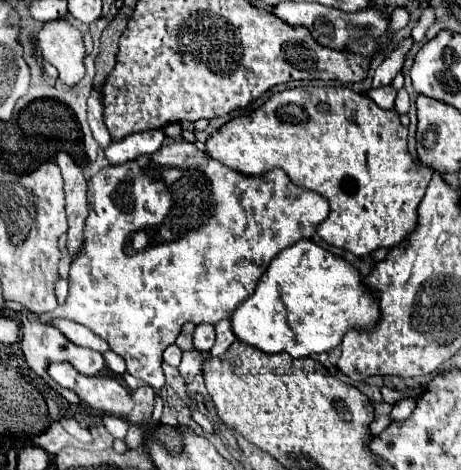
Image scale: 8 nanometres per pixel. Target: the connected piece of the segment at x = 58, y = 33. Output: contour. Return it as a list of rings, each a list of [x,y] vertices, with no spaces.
[[[66,20],[46,22],[38,34],[42,58],[56,66],[58,78],[66,86],[74,86],[84,76],[84,44],[82,34]]]

